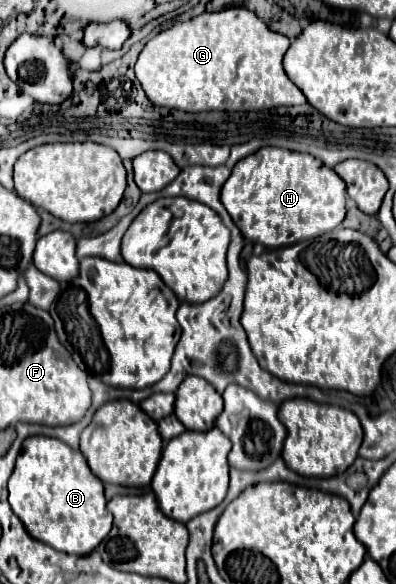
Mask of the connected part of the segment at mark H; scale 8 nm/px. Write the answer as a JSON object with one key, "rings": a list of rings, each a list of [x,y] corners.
{"rings":[[[263,147],[241,159],[221,189],[221,201],[243,237],[269,249],[289,247],[333,231],[345,219],[345,183],[319,159],[279,147]]]}

